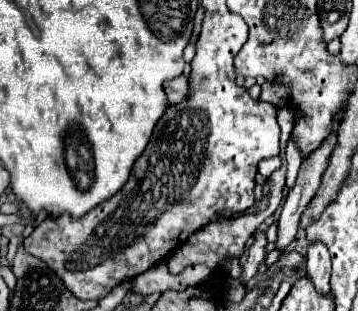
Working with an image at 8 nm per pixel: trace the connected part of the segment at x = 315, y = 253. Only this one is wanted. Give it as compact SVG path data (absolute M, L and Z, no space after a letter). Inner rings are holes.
M316 241L308 247L308 271L306 271L306 275L308 273L310 273L310 279L314 279L314 285L318 287L318 291L326 293L330 289L330 273L332 273L330 253L328 253L328 247L320 241Z

